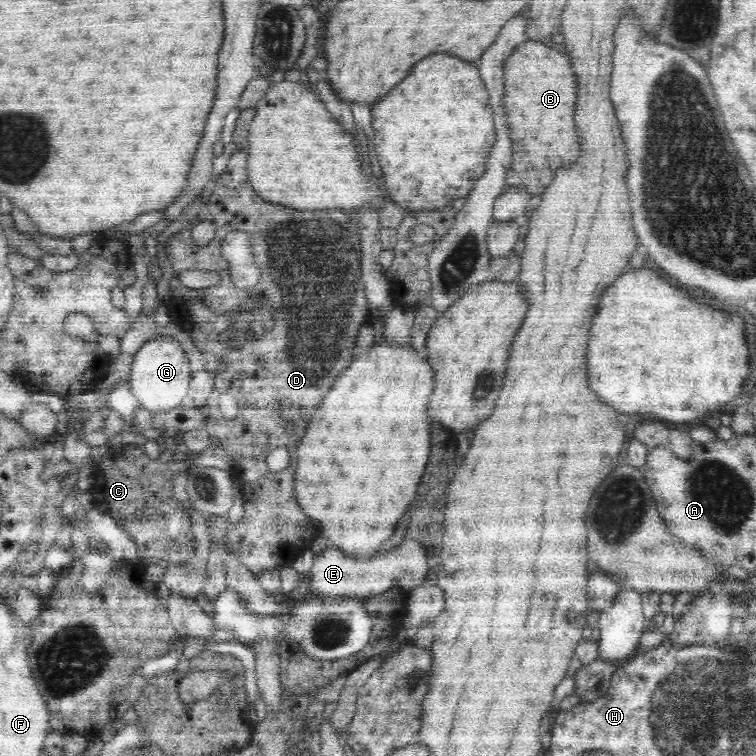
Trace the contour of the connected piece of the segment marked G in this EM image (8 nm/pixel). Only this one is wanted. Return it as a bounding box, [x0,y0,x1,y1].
[128,335,190,411]

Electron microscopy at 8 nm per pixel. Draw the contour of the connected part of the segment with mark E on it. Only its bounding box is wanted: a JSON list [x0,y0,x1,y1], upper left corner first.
[307,540,430,598]

